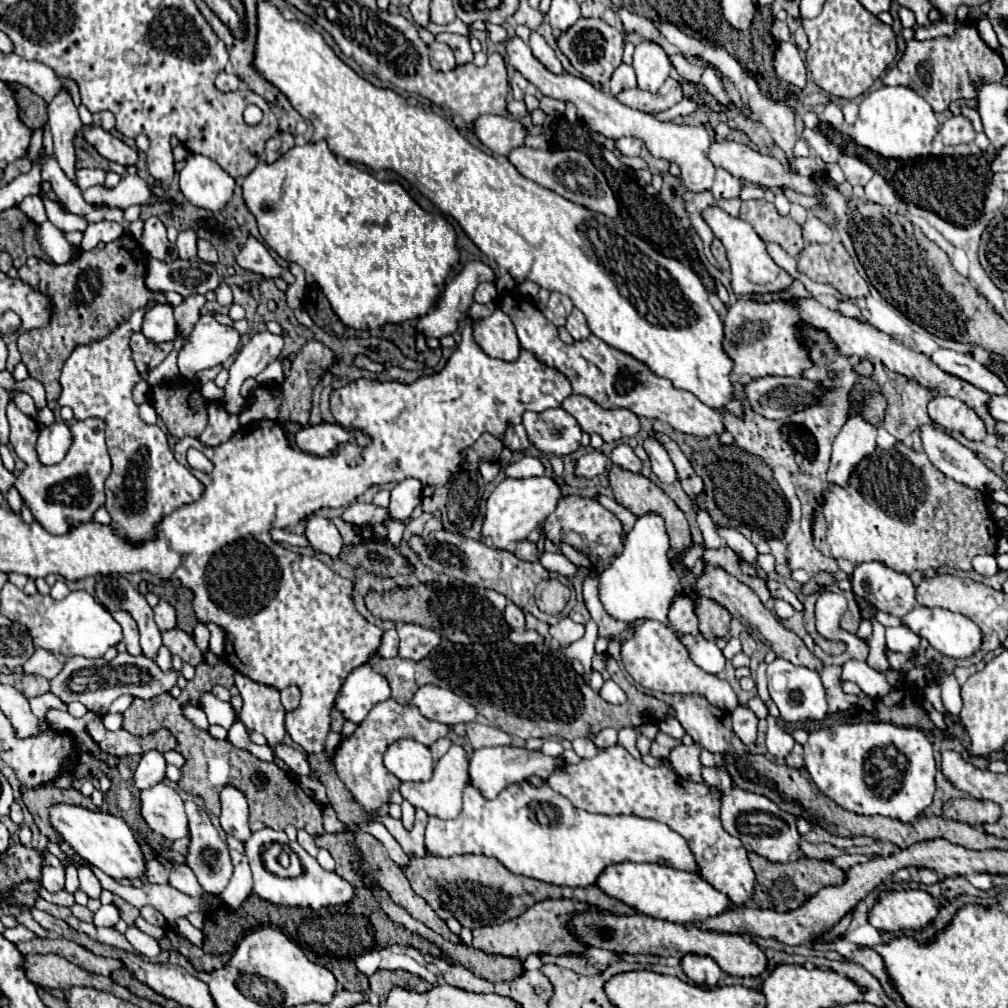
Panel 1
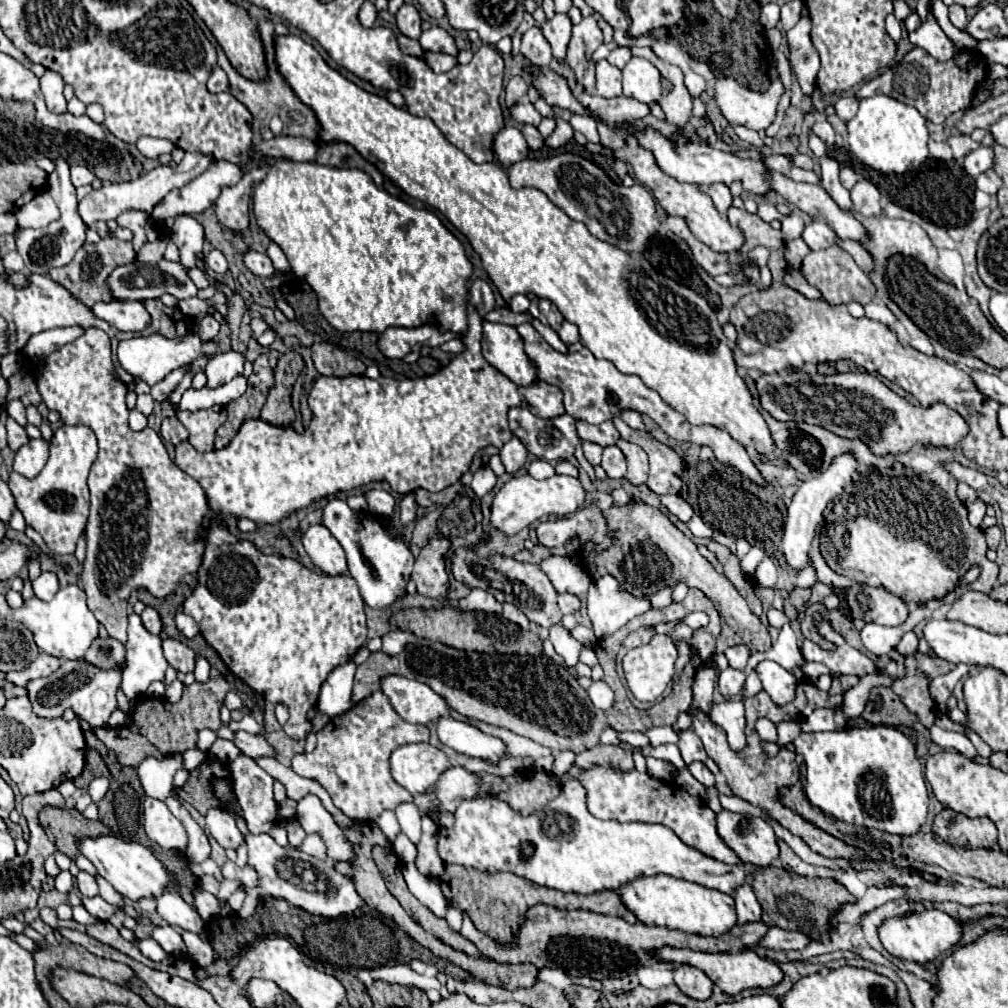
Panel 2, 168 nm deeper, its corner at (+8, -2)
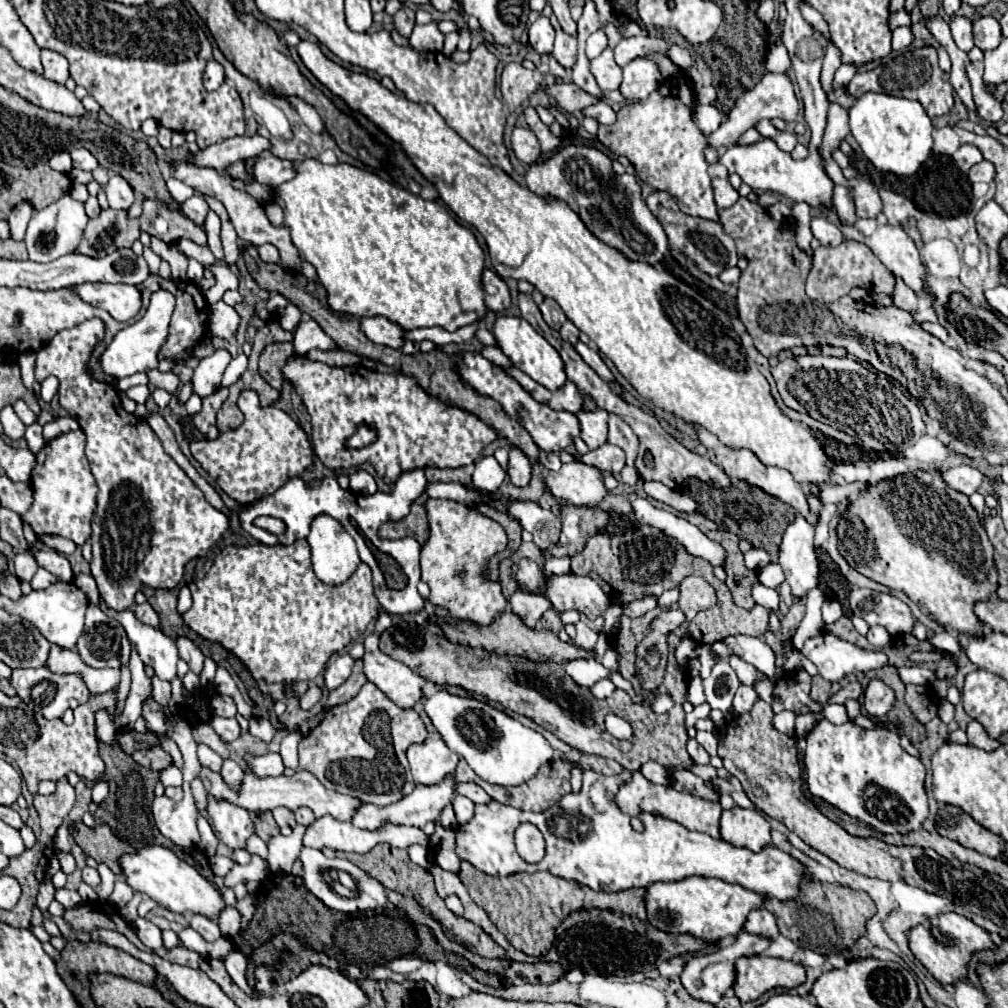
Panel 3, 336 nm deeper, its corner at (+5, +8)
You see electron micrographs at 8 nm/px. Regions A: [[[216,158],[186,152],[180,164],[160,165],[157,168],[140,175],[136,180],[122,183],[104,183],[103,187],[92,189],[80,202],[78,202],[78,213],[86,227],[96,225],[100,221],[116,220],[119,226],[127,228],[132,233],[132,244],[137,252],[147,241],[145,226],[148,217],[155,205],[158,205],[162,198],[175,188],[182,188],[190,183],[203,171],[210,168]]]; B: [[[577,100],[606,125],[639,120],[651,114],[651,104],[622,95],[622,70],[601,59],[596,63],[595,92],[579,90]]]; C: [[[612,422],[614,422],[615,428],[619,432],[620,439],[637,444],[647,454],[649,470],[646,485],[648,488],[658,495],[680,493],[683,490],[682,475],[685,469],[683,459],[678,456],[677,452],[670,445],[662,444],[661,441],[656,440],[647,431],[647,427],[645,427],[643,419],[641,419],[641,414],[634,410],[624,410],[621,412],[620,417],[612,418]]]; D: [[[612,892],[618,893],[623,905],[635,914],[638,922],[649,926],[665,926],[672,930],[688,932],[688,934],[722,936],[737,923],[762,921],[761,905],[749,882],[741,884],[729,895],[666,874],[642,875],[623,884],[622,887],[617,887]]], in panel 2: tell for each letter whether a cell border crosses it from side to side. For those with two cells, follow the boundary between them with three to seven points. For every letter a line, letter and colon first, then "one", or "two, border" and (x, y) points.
A: two, border (149, 214), (138, 209), (130, 209), (123, 211), (115, 219)
B: two, border (595, 93), (608, 98), (621, 95)
C: two, border (620, 416), (634, 429), (646, 431)
D: two, border (730, 895), (734, 902), (734, 910), (738, 922)

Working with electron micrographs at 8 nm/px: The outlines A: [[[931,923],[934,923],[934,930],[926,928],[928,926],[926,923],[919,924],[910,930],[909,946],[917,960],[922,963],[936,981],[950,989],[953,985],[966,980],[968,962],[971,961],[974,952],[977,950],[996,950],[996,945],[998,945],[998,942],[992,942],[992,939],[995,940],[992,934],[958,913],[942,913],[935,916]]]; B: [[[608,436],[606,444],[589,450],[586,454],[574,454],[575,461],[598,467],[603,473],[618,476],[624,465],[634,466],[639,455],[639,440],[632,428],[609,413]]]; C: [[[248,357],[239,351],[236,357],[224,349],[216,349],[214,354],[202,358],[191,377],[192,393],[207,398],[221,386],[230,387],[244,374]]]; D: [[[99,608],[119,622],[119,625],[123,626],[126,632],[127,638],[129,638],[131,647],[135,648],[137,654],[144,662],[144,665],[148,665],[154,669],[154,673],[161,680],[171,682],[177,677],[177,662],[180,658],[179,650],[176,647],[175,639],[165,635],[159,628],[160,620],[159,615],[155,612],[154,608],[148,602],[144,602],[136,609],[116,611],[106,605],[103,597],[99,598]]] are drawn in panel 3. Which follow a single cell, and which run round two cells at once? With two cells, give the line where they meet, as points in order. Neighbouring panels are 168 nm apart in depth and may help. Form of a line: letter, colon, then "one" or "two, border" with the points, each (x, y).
A: one
B: two, border (607, 441), (617, 445), (622, 450), (625, 464)
C: two, border (232, 357), (222, 374), (222, 385)
D: two, border (133, 610), (133, 614), (137, 619), (157, 629)

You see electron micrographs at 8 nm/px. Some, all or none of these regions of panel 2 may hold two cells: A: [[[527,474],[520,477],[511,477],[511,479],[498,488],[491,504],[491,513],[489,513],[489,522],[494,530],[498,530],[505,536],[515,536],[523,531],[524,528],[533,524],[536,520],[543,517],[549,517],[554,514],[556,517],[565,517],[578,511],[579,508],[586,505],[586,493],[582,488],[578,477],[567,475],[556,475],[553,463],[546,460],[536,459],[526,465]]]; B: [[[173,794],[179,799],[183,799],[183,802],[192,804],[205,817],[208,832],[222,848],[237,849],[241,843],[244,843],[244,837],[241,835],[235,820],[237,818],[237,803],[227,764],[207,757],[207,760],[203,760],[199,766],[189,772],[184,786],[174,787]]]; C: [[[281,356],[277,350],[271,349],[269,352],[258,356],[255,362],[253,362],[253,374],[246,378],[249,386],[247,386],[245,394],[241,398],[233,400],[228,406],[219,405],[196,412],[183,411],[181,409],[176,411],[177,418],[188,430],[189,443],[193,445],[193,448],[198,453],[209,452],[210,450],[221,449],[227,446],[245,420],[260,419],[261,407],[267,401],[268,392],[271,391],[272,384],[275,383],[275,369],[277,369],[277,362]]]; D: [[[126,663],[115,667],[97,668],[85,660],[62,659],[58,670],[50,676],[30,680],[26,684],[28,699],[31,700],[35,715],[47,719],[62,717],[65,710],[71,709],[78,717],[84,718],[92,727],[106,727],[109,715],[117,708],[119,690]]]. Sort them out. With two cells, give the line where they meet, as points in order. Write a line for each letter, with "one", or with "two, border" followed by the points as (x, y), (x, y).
A: two, border (527, 474), (537, 479), (555, 475)
B: two, border (205, 816), (211, 807), (222, 807), (234, 819)
C: two, border (226, 407), (227, 417), (216, 431), (214, 448)
D: one

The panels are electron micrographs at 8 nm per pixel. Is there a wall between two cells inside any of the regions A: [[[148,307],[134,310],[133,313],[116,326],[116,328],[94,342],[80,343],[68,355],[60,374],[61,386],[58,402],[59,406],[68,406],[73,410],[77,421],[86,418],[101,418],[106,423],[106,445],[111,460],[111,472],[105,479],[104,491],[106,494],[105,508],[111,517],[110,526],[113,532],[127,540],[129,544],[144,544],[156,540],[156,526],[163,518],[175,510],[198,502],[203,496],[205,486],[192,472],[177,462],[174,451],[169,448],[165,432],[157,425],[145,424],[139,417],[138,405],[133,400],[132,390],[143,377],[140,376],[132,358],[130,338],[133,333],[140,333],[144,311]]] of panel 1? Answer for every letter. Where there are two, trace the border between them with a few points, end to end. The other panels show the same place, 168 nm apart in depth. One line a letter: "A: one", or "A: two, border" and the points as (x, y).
A: one

